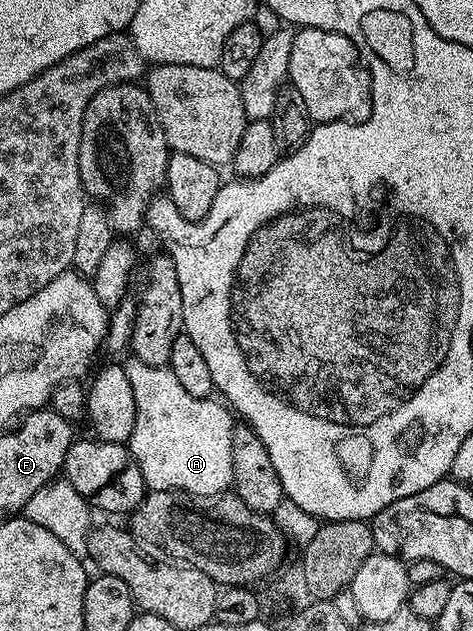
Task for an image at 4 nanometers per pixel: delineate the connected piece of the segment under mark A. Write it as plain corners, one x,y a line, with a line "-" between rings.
136,360
125,366
127,380
135,392
135,428
127,443
134,462
143,472
143,480
150,491
182,490
184,494
215,496
226,493
233,486
233,431
234,415
224,401
216,397
191,396
175,377
168,365
152,367

